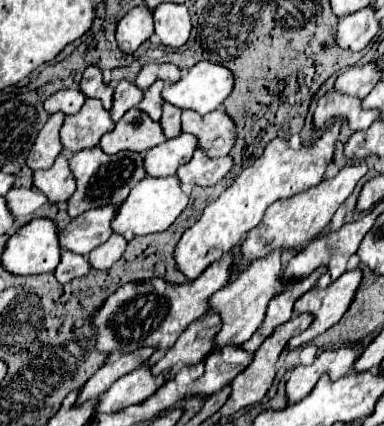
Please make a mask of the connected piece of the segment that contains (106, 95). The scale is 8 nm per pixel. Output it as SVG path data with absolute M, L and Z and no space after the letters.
M88 66L82 74L82 80L78 82L78 88L82 94L86 94L88 98L96 98L102 102L104 110L112 108L112 88L108 88L102 82L102 70L98 70L96 66Z

